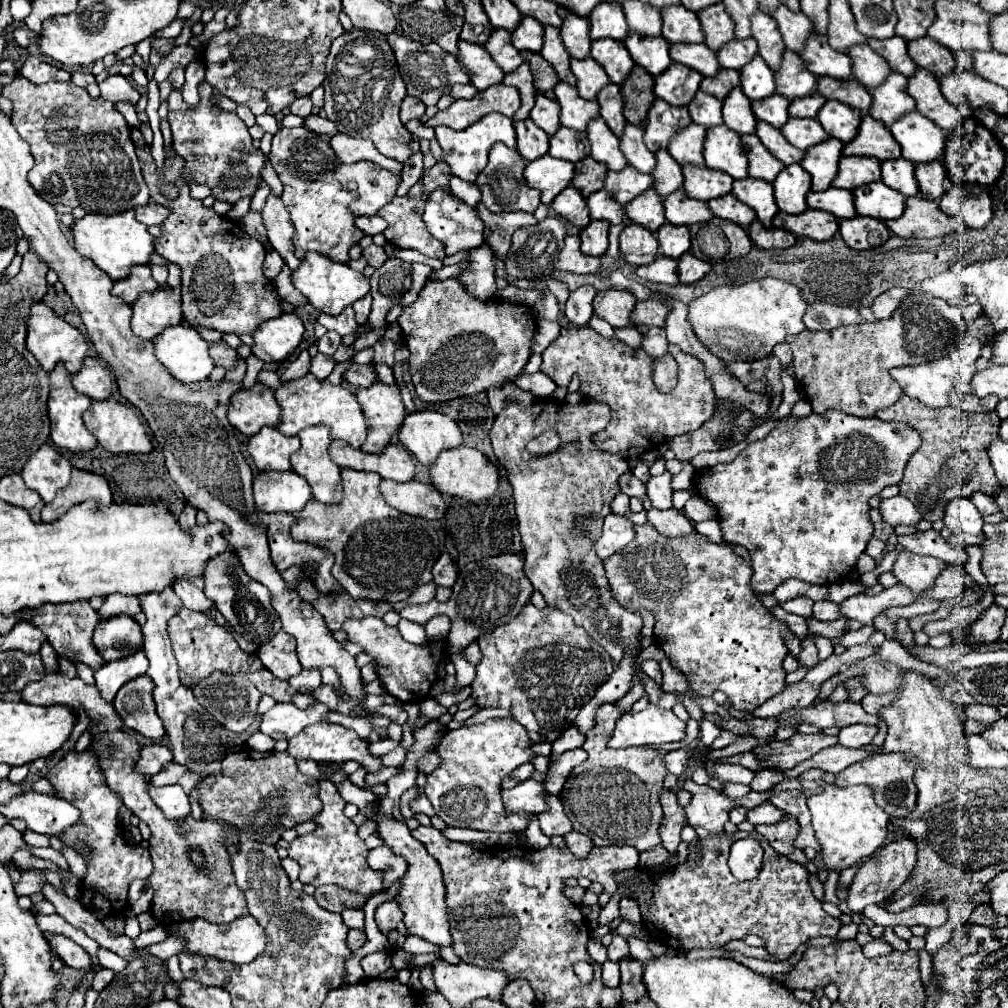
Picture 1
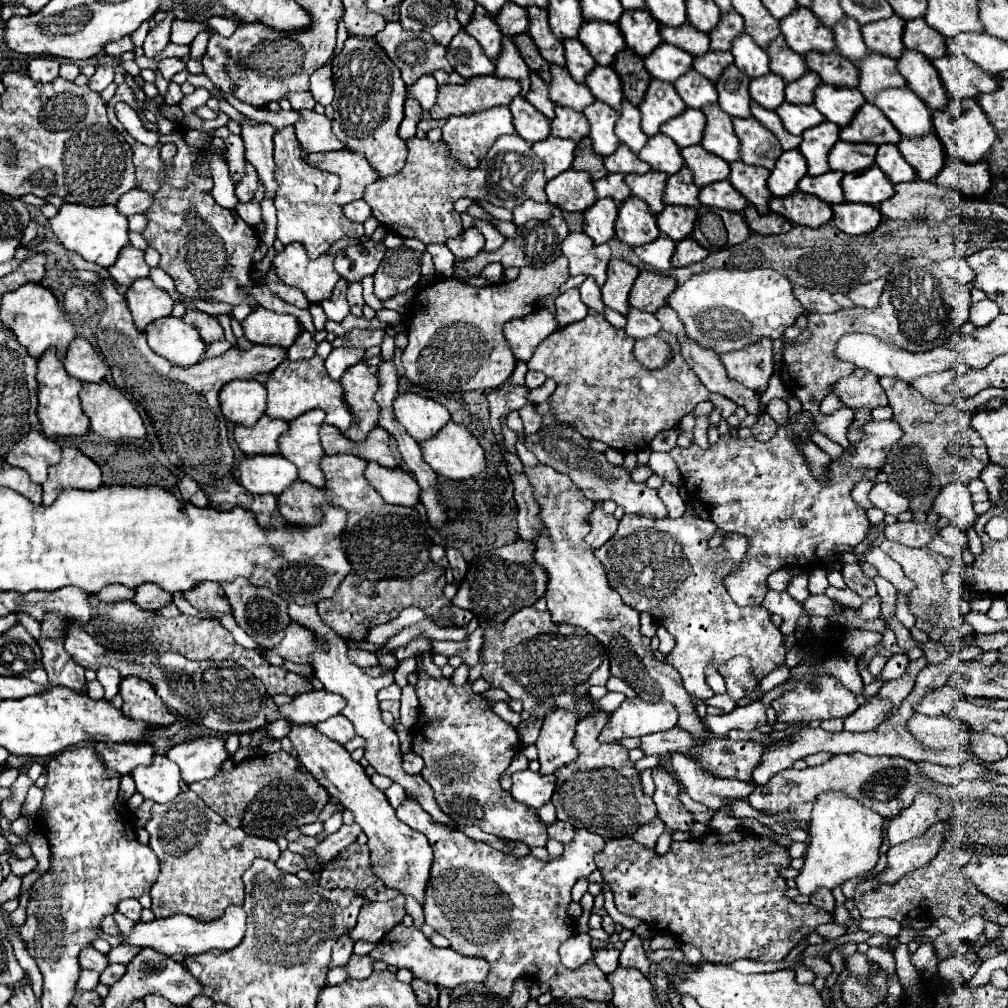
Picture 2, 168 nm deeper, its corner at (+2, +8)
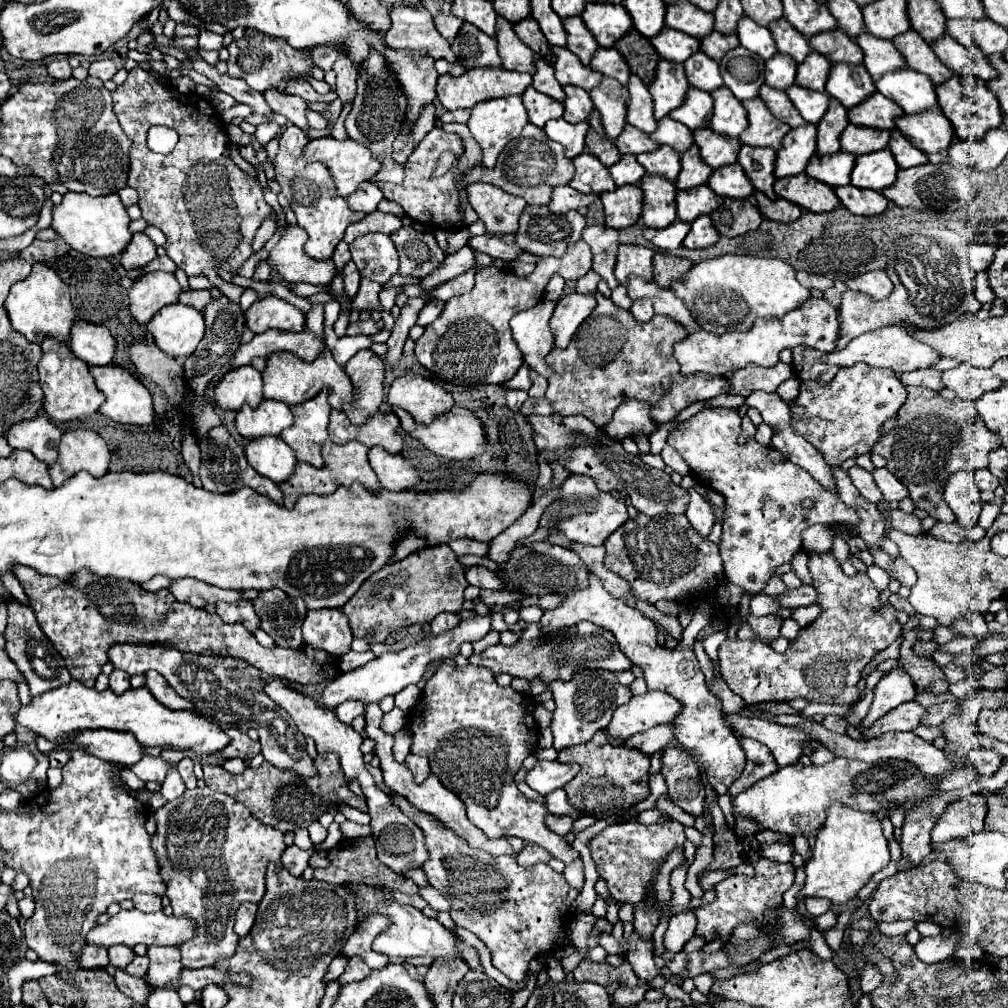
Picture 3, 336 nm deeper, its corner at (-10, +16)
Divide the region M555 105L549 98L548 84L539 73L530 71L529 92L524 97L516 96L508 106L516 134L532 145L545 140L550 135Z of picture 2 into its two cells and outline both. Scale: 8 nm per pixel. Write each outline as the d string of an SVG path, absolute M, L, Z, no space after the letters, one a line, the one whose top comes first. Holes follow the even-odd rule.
M530 71L530 90L524 98L547 119L552 120L556 104L550 100L548 84L541 79L539 73Z
M521 95L513 98L508 108L511 111L516 134L525 142L533 145L550 135L550 120Z

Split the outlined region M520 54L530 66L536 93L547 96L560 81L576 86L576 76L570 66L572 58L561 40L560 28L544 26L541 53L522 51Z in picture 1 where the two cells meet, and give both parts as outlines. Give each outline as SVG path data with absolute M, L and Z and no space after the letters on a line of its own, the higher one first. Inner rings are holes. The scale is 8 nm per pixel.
M544 26L544 41L541 53L545 61L553 66L560 81L576 86L576 76L571 71L571 55L561 40L560 28Z
M522 51L521 57L530 66L534 76L534 88L536 93L547 96L554 92L555 85L560 82L557 73L549 62L545 61L542 53Z

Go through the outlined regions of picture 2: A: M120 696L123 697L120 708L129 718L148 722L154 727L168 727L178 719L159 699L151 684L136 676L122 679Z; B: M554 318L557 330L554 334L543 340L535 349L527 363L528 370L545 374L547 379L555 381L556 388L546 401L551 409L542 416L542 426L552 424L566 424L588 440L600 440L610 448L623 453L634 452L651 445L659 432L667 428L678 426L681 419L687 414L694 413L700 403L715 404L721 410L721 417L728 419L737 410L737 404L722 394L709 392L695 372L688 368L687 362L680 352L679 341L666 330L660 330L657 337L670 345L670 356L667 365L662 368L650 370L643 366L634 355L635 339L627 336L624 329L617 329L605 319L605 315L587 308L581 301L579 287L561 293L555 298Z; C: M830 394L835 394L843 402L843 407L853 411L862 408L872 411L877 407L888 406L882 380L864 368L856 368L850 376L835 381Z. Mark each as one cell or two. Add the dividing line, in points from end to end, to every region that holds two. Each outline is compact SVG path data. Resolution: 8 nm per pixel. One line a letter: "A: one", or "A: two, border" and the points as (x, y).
A: one
B: two, border (589, 309), (581, 319), (558, 329)
C: one

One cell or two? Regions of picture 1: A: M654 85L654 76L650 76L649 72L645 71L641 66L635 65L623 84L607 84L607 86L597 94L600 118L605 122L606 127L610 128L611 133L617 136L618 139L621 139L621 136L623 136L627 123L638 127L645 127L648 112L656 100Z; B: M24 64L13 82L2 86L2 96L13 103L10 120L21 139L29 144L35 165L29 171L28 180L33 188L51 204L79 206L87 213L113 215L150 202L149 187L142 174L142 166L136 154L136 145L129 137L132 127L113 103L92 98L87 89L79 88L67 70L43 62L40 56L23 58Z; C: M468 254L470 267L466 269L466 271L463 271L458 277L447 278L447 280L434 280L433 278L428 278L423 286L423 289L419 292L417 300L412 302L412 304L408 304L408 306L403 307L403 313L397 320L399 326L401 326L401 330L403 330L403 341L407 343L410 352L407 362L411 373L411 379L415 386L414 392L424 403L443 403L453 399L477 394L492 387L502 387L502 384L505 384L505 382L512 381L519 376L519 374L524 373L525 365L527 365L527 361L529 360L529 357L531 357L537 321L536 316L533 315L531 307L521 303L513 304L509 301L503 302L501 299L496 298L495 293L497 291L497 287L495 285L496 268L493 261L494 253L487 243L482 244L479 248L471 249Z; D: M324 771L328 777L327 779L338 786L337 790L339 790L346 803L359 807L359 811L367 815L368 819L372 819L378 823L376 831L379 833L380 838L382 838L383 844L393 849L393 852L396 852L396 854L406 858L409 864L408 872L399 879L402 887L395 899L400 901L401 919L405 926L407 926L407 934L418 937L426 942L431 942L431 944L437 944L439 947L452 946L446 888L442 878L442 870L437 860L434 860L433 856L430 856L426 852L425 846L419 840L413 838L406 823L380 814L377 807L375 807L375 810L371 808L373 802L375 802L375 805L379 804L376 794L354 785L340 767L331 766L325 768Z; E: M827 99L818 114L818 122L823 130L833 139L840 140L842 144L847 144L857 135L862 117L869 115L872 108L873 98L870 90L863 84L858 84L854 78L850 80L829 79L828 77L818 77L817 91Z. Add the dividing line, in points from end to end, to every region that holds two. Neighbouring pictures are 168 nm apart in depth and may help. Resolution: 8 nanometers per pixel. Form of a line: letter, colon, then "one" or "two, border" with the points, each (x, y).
A: two, border (620, 85), (623, 116), (628, 122)
B: two, border (18, 75), (23, 75), (34, 83), (70, 81)
C: two, border (458, 277), (464, 287), (475, 297), (483, 300), (495, 298)
D: one
E: two, border (827, 100), (834, 99), (842, 102), (856, 109), (862, 116)

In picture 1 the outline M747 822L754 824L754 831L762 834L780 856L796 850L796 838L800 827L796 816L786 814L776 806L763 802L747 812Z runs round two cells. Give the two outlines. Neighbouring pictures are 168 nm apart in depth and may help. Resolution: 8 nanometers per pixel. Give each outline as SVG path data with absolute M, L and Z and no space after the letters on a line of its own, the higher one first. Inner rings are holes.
M768 801L763 802L763 804L759 804L755 808L749 809L746 817L747 822L754 824L754 827L756 827L757 825L776 823L780 821L784 815L786 815L786 812L779 810L779 808L773 806L773 804Z
M786 814L776 823L757 825L754 831L762 834L777 854L788 857L788 854L796 850L796 838L800 827L796 816Z

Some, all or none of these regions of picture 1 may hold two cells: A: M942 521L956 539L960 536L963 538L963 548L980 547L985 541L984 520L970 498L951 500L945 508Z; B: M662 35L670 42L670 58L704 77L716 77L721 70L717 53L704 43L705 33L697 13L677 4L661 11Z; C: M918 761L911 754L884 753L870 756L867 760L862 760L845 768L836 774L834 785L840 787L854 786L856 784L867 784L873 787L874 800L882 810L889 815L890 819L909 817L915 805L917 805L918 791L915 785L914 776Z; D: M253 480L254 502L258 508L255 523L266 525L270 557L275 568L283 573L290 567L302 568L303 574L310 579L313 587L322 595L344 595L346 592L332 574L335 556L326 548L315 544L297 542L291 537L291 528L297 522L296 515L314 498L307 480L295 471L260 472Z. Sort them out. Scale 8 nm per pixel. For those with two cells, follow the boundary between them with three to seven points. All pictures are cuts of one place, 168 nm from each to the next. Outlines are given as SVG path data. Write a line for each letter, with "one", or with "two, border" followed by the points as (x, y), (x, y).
A: one
B: two, border (703, 43), (672, 43), (670, 45)
C: one
D: two, border (258, 511), (288, 512), (295, 515)

